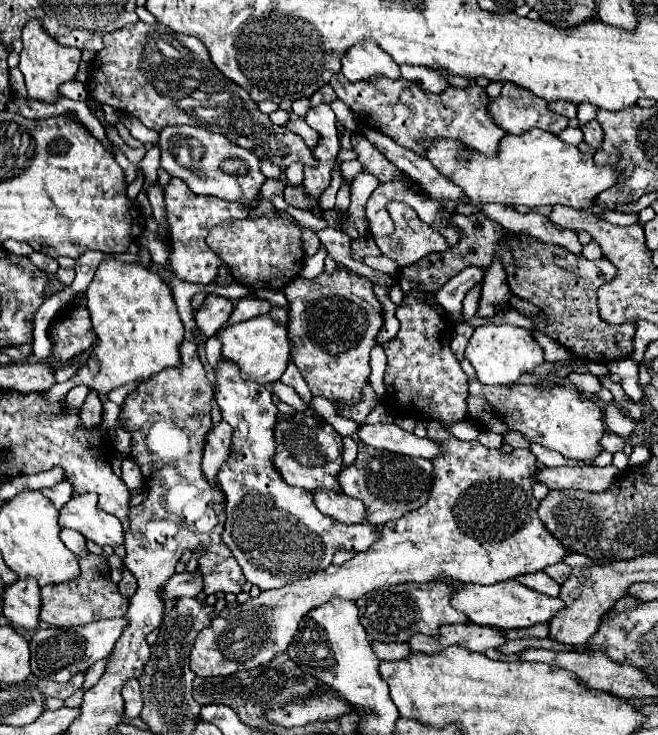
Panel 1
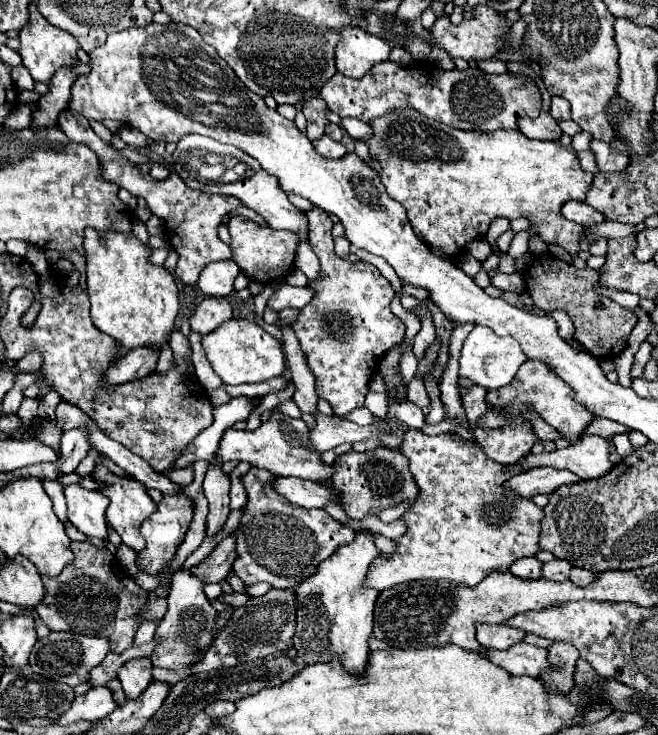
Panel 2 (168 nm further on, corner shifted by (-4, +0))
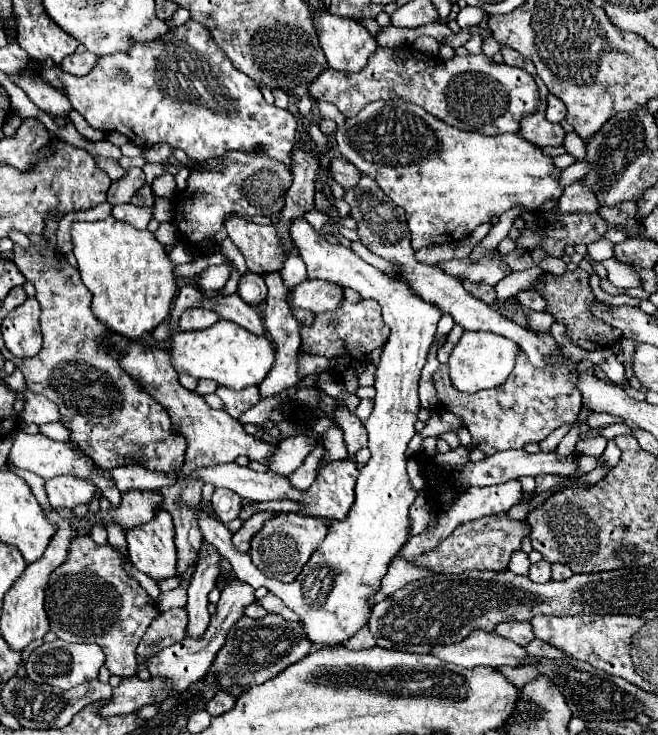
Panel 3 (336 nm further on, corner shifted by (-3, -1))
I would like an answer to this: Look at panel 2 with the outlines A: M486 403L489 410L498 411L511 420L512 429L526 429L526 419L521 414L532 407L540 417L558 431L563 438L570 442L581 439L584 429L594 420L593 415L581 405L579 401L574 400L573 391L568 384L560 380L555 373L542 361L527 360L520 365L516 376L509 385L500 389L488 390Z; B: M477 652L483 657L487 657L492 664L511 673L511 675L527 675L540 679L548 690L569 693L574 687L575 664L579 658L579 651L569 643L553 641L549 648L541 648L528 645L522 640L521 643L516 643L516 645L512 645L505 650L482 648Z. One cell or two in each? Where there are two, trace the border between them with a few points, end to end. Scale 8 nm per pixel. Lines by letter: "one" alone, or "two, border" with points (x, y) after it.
A: one
B: two, border (547, 648), (547, 662), (550, 666), (544, 669), (537, 677)

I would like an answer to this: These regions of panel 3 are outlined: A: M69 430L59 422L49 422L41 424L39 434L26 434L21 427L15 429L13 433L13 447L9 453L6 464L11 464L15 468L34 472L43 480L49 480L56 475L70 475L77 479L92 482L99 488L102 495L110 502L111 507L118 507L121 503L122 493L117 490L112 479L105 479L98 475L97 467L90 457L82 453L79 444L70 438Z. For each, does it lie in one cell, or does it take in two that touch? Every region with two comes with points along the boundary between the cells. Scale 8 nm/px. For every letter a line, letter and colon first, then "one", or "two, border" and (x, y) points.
A: two, border (39, 433), (44, 433), (58, 441), (64, 441), (74, 450), (81, 452)

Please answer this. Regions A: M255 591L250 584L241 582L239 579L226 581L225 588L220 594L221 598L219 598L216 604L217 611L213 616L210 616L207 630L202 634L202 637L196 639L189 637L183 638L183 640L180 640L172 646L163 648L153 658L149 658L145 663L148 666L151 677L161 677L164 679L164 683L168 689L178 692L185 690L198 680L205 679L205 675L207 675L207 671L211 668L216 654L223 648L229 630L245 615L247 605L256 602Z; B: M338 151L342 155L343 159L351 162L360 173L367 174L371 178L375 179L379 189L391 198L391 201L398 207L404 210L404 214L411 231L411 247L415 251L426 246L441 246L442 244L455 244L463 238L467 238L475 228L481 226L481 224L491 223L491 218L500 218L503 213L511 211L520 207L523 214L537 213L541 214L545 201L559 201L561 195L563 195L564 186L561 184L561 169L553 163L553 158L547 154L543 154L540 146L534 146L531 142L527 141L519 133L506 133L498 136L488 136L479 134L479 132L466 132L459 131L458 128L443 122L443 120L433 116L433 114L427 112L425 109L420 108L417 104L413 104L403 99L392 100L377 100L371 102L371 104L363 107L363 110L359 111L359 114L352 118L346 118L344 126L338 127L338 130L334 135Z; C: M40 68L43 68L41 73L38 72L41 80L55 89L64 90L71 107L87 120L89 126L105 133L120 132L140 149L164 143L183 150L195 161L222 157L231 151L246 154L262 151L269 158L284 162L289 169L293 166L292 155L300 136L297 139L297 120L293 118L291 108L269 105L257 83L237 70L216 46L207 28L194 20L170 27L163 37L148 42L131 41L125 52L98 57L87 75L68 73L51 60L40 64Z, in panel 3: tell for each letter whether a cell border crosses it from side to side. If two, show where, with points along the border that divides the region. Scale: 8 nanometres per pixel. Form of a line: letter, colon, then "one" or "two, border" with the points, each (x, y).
A: one
B: one
C: one

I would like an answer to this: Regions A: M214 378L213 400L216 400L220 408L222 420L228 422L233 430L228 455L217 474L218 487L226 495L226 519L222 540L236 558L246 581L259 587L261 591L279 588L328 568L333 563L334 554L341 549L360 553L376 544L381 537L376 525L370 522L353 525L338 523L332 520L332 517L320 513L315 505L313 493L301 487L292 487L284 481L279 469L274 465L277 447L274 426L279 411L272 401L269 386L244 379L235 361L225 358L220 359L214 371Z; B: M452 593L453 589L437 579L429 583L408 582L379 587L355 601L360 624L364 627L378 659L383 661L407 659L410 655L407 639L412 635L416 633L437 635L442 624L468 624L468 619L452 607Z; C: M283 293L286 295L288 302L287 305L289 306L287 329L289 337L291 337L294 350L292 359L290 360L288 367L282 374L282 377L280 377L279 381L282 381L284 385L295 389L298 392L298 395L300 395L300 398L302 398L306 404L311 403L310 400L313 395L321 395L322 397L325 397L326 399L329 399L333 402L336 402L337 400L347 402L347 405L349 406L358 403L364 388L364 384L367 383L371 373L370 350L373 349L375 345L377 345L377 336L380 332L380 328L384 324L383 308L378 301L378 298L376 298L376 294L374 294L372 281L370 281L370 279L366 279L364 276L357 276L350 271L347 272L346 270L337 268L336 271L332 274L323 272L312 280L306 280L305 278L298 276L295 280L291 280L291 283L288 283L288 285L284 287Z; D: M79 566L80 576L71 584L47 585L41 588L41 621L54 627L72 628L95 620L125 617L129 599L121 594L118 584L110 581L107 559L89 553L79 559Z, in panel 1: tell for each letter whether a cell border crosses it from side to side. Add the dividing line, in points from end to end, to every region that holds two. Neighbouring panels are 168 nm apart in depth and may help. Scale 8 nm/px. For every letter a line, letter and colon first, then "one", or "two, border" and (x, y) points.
A: one
B: two, border (371, 642), (373, 640), (406, 642)
C: two, border (291, 359), (301, 377), (313, 394)
D: one

